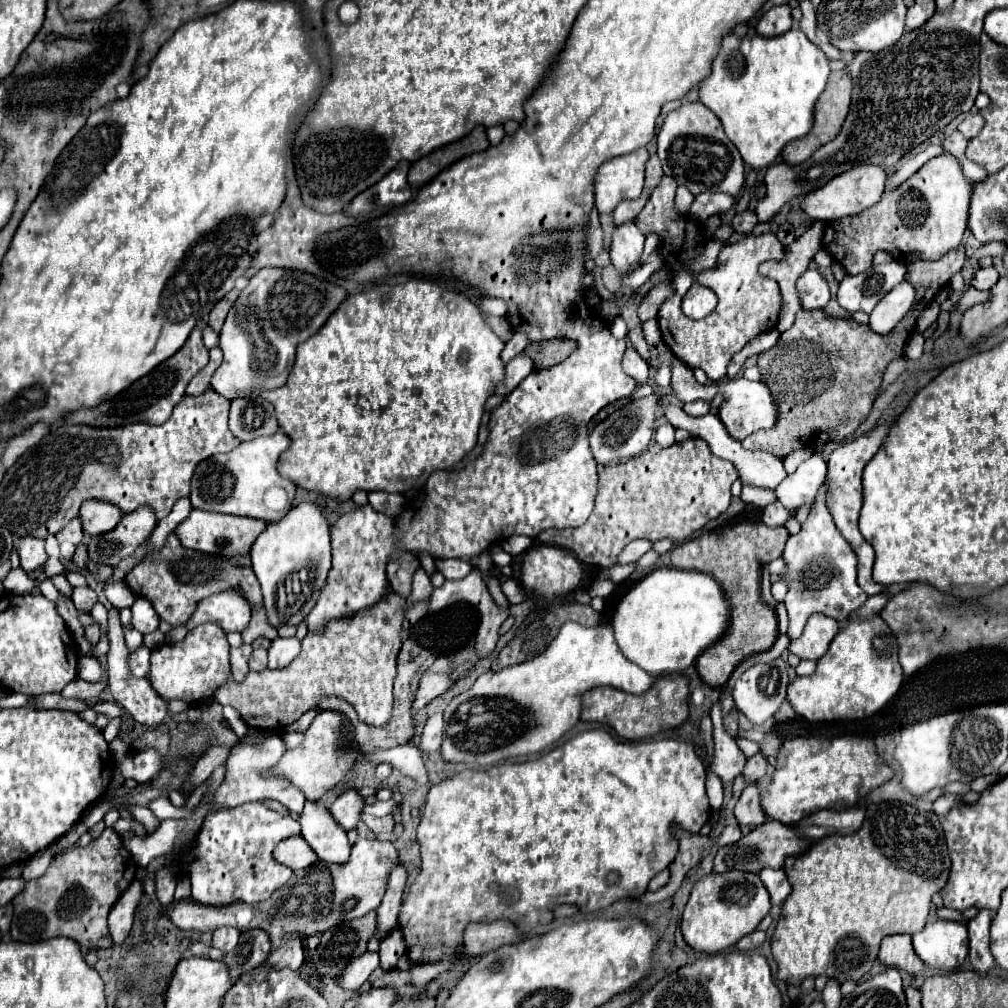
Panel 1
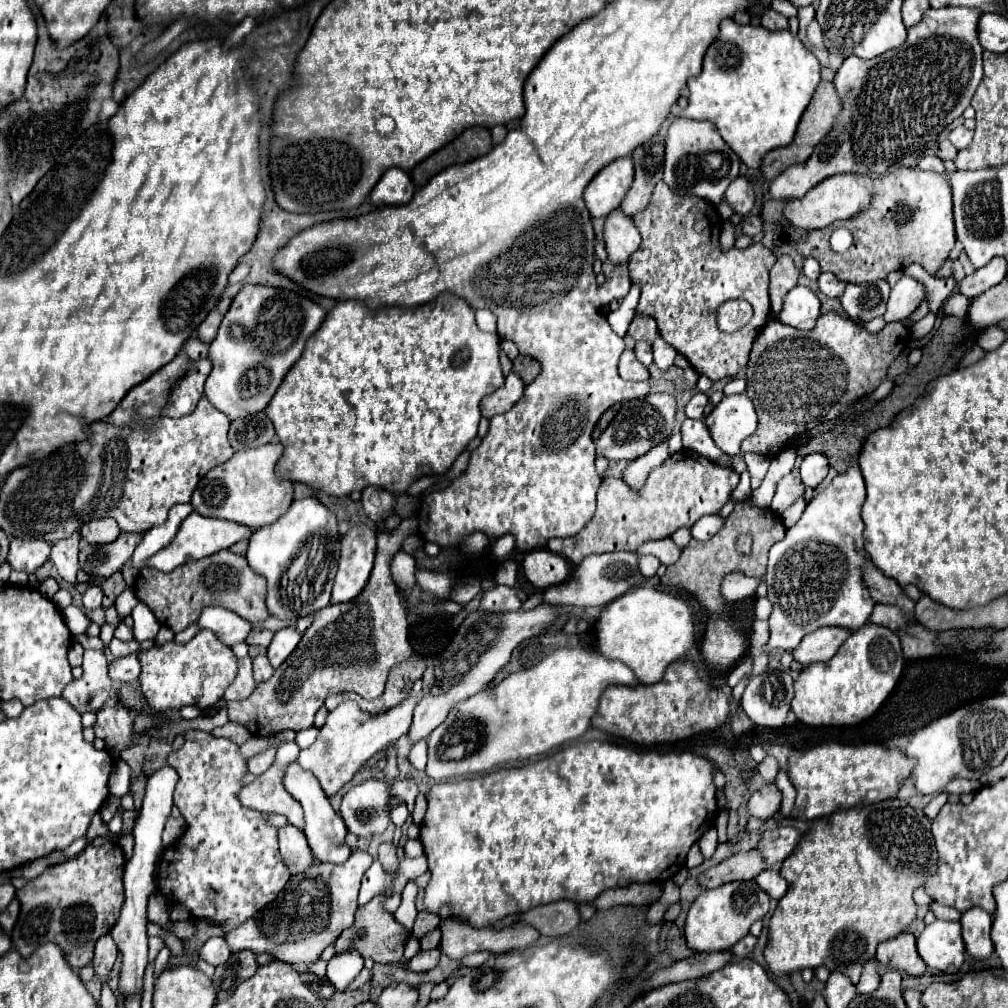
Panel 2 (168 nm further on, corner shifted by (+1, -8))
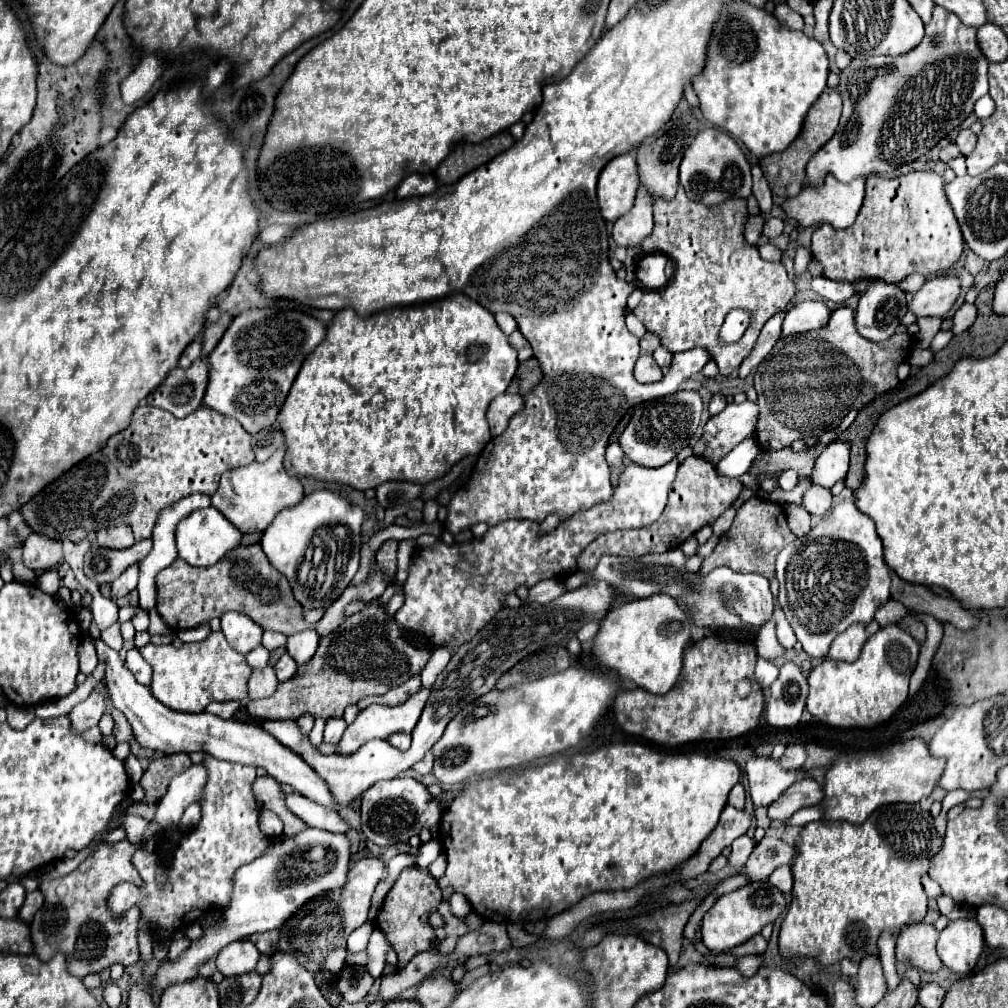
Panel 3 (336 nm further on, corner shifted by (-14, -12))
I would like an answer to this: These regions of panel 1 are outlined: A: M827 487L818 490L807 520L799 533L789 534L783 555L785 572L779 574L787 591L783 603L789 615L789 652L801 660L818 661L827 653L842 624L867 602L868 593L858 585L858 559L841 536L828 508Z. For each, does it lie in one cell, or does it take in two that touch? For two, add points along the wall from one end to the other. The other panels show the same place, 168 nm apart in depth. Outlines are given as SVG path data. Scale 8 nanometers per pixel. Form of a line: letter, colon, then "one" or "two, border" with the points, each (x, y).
A: two, border (842, 623), (824, 614), (814, 613), (806, 621), (798, 637), (791, 640)

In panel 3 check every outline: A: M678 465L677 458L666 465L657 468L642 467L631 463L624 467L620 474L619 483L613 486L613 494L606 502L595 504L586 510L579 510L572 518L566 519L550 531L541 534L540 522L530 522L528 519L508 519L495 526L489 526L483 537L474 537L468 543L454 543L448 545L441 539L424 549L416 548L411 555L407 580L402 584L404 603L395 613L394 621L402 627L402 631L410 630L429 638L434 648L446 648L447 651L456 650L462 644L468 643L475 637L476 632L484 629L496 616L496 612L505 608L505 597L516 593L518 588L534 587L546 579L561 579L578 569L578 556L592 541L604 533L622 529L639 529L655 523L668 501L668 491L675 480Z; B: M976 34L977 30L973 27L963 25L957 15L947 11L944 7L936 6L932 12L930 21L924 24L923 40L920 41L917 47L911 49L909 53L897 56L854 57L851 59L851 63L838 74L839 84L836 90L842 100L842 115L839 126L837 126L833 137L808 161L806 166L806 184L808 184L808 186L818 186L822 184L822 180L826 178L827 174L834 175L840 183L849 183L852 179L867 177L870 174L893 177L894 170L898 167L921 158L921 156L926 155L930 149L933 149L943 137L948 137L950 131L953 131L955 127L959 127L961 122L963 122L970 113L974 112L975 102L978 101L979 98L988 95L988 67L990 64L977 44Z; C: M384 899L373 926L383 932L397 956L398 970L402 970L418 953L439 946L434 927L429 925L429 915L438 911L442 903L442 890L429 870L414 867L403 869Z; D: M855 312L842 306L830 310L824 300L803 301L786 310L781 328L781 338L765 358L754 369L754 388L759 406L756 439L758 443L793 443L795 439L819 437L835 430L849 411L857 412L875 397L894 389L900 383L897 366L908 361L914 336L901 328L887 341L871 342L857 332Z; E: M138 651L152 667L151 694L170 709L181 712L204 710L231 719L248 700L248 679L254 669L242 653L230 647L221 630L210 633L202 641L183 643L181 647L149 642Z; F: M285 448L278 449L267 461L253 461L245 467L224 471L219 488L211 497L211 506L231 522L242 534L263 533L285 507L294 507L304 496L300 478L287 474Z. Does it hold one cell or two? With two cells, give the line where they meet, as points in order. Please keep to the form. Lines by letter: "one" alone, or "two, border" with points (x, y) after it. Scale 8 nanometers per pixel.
A: one
B: one
C: one
D: two, border (832, 310), (824, 326), (782, 337)
E: two, border (243, 703), (237, 699), (214, 701), (203, 709)
F: one

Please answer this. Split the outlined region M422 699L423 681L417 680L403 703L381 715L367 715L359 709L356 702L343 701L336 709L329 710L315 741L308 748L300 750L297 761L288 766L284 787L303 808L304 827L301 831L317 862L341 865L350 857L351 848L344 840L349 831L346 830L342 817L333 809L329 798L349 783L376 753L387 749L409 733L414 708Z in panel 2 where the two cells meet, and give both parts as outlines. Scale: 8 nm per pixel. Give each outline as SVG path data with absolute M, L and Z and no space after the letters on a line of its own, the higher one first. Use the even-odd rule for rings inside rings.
M417 680L412 684L412 690L403 703L381 715L367 715L359 709L356 702L343 701L336 709L329 710L324 726L319 728L315 741L308 748L300 750L295 763L304 771L316 776L327 797L333 797L376 753L387 749L400 737L409 733L414 708L422 699L423 681Z
M292 763L285 771L284 787L286 791L295 796L303 808L304 827L301 830L317 862L341 865L346 862L351 854L351 848L344 840L349 831L346 830L344 820L333 809L329 797L324 793L316 776L309 771L301 769L297 763Z

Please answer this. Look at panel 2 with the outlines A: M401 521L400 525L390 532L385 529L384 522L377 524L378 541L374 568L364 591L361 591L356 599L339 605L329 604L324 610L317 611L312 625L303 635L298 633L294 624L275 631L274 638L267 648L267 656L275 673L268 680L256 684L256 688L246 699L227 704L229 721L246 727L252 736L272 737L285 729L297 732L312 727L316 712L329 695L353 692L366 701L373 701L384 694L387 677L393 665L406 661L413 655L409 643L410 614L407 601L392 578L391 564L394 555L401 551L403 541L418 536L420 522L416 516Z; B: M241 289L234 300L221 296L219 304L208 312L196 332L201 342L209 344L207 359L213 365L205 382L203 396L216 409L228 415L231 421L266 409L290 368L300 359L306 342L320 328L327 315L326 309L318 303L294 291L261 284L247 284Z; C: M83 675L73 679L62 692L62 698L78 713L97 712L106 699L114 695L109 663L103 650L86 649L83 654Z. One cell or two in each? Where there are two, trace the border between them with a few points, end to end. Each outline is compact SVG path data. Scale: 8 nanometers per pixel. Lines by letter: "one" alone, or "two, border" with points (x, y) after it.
A: two, border (301, 635), (295, 648), (275, 670)
B: two, border (233, 300), (223, 315), (211, 344)
C: one

